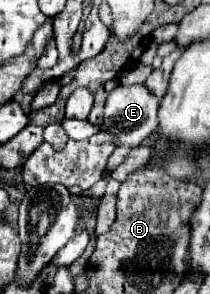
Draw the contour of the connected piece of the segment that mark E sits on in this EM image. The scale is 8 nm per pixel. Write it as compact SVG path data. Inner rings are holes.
M137 84L137 86L117 86L105 102L105 112L103 112L103 126L105 130L109 130L111 134L115 134L115 150L107 162L107 170L115 170L123 158L127 156L127 150L131 150L131 146L139 146L147 136L153 134L153 130L157 128L157 110L159 110L159 98L155 98L151 94L151 90L147 90L145 84Z

